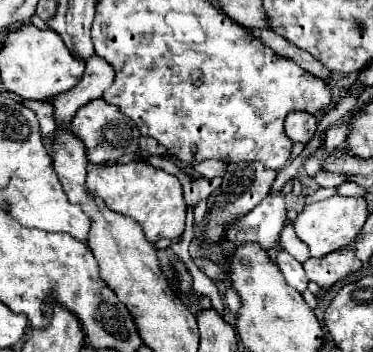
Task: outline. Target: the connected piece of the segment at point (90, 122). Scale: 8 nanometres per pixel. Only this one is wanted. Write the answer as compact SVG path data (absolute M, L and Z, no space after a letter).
M102 98L92 100L90 104L86 104L86 108L82 108L82 112L78 112L78 116L74 116L74 124L70 124L70 132L84 142L88 160L92 164L116 162L120 156L132 154L138 150L140 132L136 124L128 116L124 116L118 108L114 108L112 104L106 104Z

